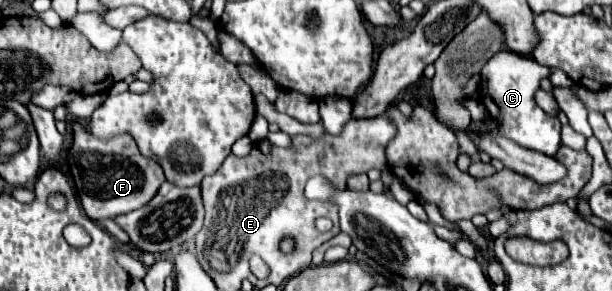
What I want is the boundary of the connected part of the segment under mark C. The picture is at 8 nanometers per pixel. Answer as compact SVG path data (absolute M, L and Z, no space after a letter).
M503 50L495 54L481 70L481 102L485 104L487 112L497 118L499 132L503 136L517 142L519 146L541 150L543 154L553 156L561 144L561 122L557 116L545 114L533 98L539 90L539 80L549 74L549 66L539 66L539 62L533 58Z

